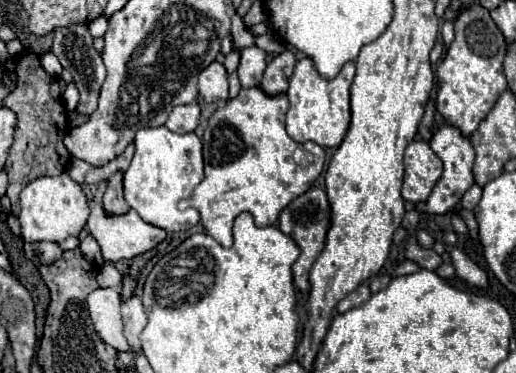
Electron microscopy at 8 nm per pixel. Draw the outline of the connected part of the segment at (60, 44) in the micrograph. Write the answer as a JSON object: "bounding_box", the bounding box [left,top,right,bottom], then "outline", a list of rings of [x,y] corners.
{"bounding_box":[50,25,106,115],"outline":[[[70,25],[70,27],[56,29],[54,31],[54,45],[52,45],[50,51],[58,57],[62,67],[68,69],[72,73],[72,77],[74,77],[74,83],[76,83],[76,87],[80,91],[80,101],[78,101],[76,111],[90,115],[96,109],[98,93],[100,93],[102,81],[106,79],[106,69],[104,69],[100,53],[92,45],[92,35],[88,31],[88,25]]]}

